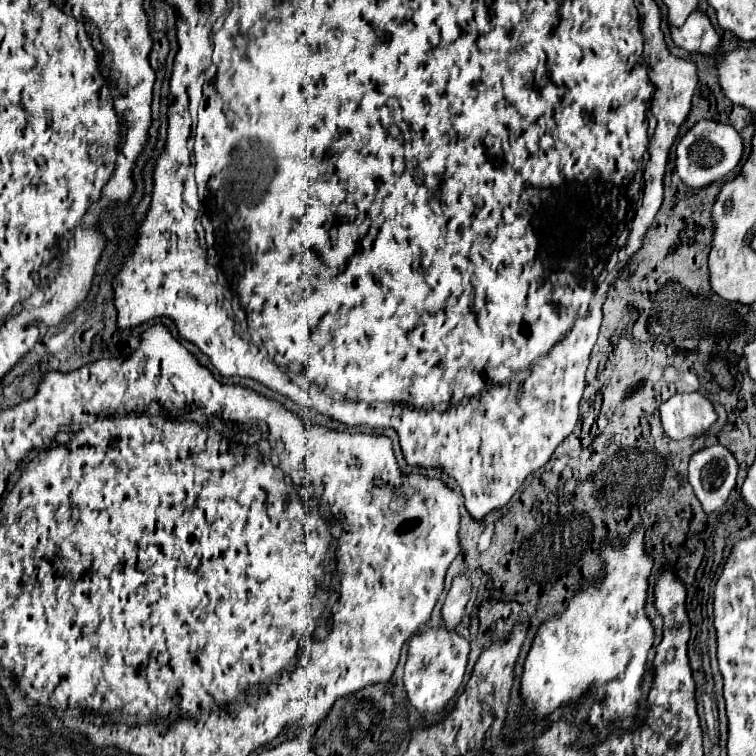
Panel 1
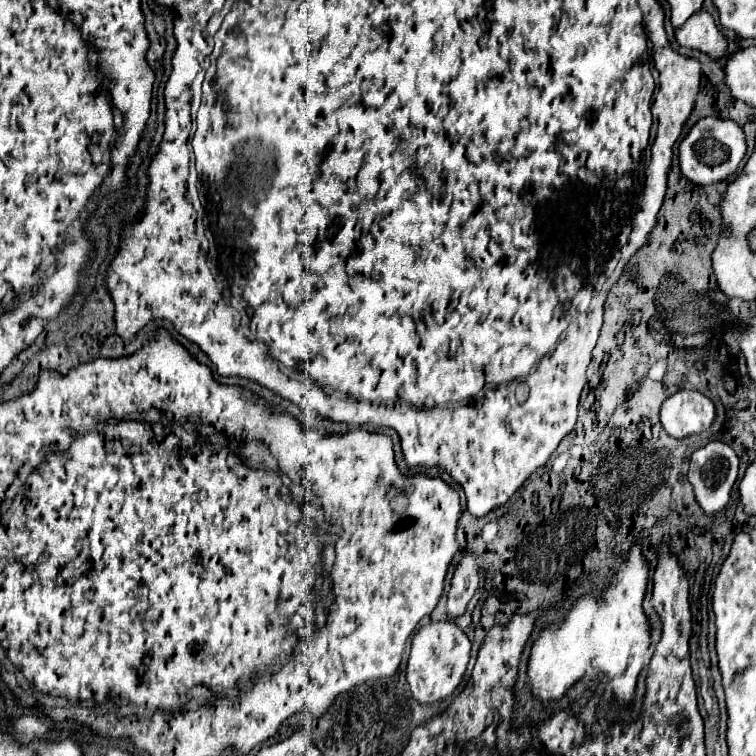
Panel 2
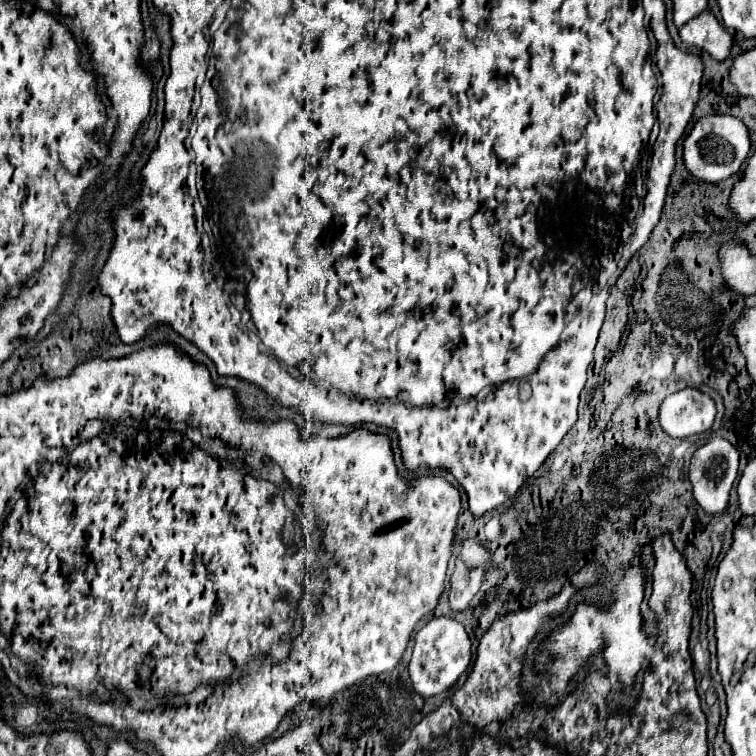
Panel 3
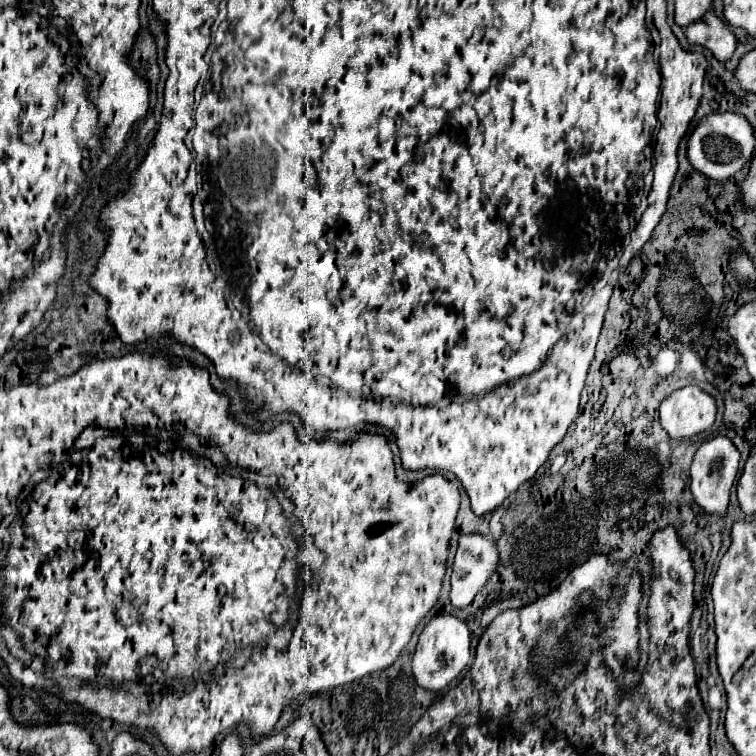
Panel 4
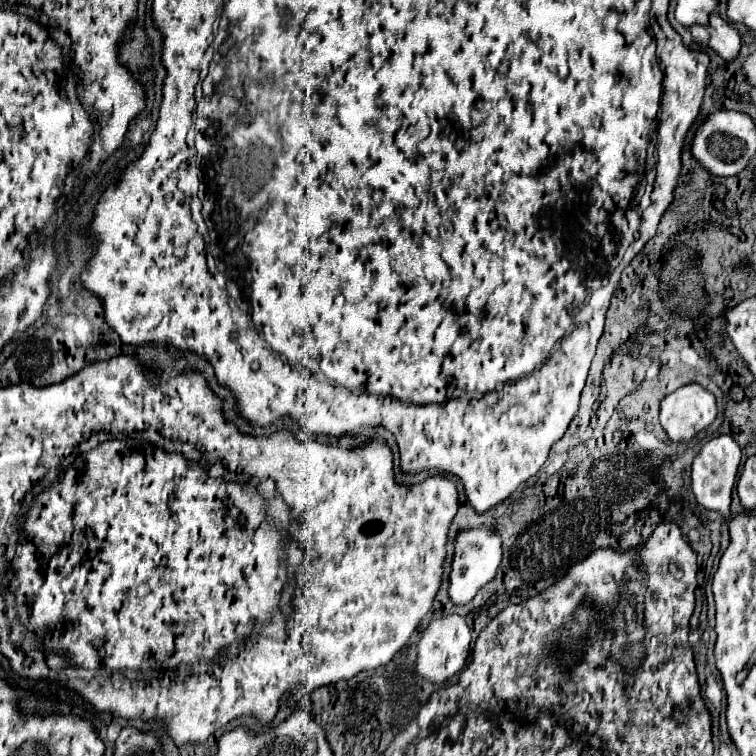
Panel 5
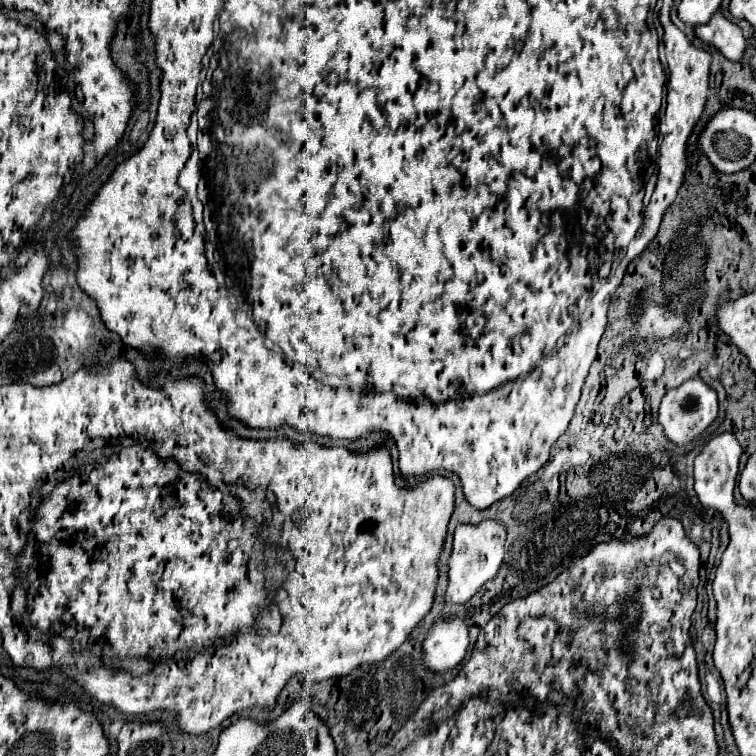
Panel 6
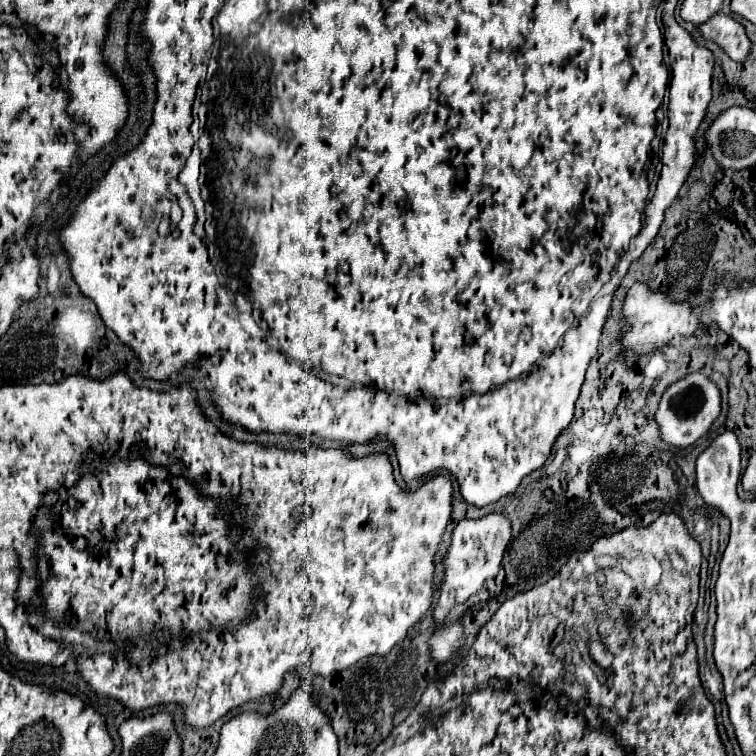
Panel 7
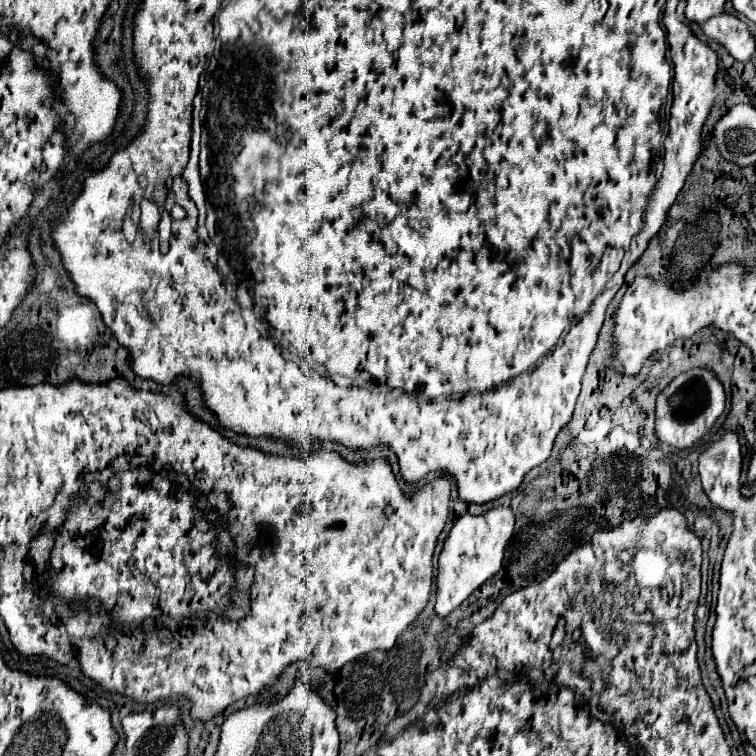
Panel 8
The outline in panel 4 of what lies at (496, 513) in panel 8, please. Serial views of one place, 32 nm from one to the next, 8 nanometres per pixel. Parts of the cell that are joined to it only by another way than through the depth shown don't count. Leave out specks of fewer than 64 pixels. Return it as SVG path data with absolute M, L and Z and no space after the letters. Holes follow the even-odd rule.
M480 532L462 534L452 566L450 600L454 608L468 606L478 590L492 578L498 568L496 540Z

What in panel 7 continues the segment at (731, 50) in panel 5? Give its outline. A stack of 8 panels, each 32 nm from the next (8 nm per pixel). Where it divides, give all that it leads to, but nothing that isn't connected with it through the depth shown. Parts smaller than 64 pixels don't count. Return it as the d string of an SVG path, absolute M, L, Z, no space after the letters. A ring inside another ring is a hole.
M722 12L712 16L704 26L700 26L700 32L706 38L714 40L718 46L722 46L726 54L736 62L744 62L752 50L752 42L746 36L746 28L742 26L742 22Z

